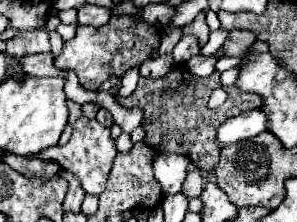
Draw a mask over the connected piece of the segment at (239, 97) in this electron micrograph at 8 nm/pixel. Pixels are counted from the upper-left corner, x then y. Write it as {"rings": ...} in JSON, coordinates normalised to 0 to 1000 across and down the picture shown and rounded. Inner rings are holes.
{"rings":[[[603,288],[556,351],[535,351],[535,360],[468,351],[468,387],[441,432],[428,441],[394,432],[387,450],[421,486],[468,477],[488,505],[475,568],[495,595],[488,649],[502,667],[515,667],[522,685],[549,685],[549,694],[589,685],[589,694],[636,703],[650,730],[663,730],[663,748],[684,775],[710,775],[724,766],[737,730],[737,667],[731,667],[737,649],[724,640],[731,568],[764,532],[785,532],[825,495],[865,495],[886,468],[879,432],[811,414],[798,387],[764,387],[758,396],[764,450],[737,486],[710,495],[697,486],[697,441],[717,396],[737,396],[731,324],[717,324],[697,351],[663,351],[616,288]]]}

